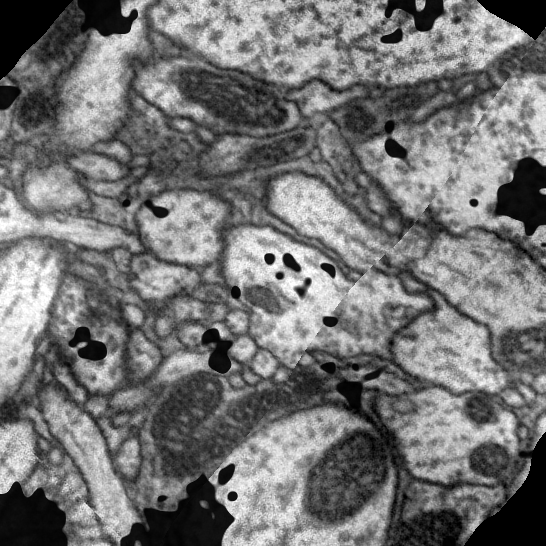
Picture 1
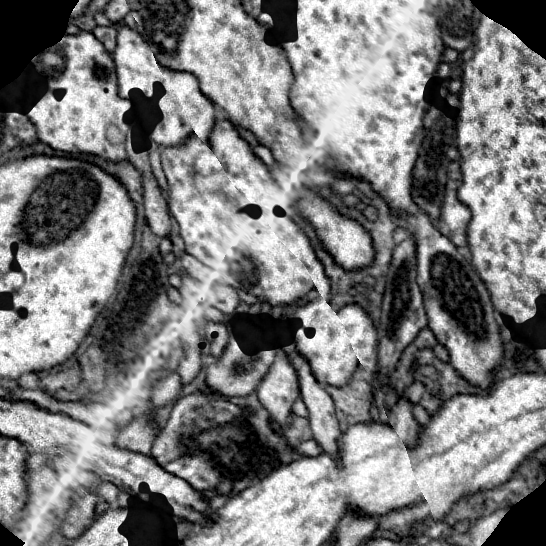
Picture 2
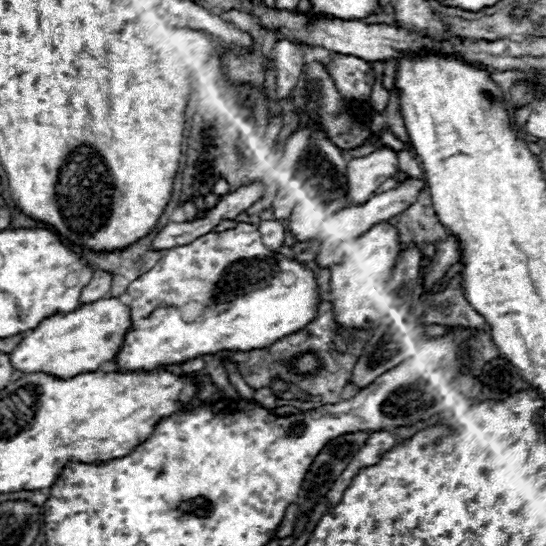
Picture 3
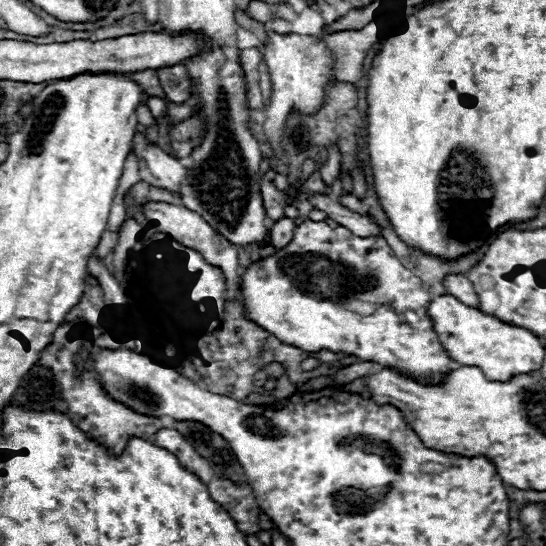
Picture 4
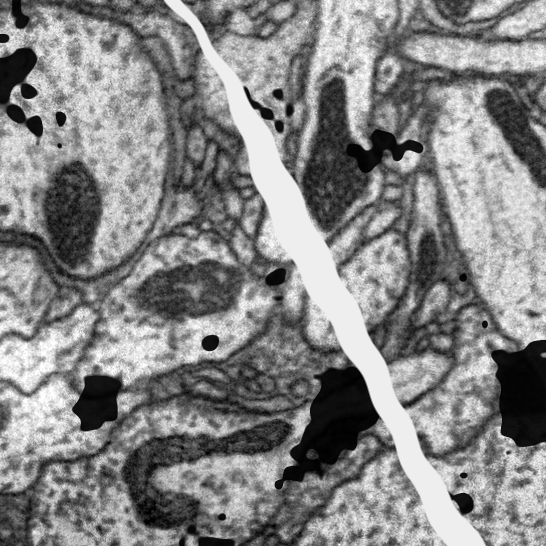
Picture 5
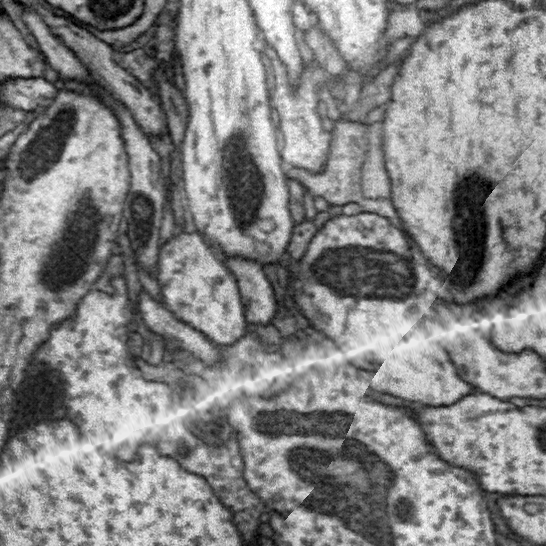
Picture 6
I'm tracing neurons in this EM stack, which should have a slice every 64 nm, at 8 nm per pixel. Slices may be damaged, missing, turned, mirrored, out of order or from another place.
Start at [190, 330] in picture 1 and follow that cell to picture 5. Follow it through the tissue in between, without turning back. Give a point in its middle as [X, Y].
[254, 207]

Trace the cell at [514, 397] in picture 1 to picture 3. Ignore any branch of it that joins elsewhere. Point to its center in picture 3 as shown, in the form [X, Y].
[4, 346]

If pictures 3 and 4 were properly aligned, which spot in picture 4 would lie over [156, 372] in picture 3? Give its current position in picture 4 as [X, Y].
[394, 366]

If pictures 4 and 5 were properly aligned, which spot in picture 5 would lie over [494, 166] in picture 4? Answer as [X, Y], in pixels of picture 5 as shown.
[42, 171]

